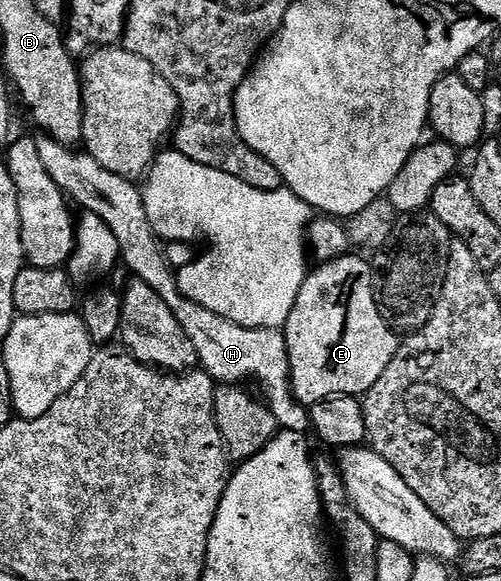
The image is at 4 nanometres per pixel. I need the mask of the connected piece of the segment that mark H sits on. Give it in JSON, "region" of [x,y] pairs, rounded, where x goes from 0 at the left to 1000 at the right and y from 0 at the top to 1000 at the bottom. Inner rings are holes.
{"region":[[[84,234],[74,243],[80,274],[130,339],[150,356],[166,355],[166,363],[200,372],[200,379],[224,392],[232,420],[240,420],[242,456],[251,456],[267,478],[287,482],[287,489],[295,489],[295,496],[303,496],[319,508],[319,516],[343,530],[343,544],[359,551],[367,578],[375,578],[375,585],[383,585],[383,599],[391,599],[395,630],[407,642],[435,661],[491,661],[497,651],[517,651],[531,670],[529,683],[557,735],[593,747],[611,747],[619,740],[619,707],[589,688],[579,668],[579,621],[569,573],[561,566],[487,565],[375,516],[375,509],[355,499],[349,460],[339,460],[323,432],[325,418],[295,379],[283,327],[267,322],[273,318],[261,308],[232,303],[232,296],[216,296],[216,289],[200,289],[200,282],[192,282],[180,265],[130,251],[108,238]]]}

